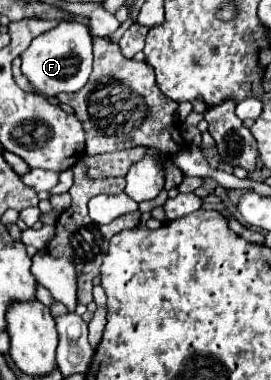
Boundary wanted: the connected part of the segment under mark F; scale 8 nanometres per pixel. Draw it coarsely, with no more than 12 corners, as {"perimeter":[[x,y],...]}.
{"perimeter":[[60,23],[20,55],[40,97],[76,93],[92,73],[82,23]]}

